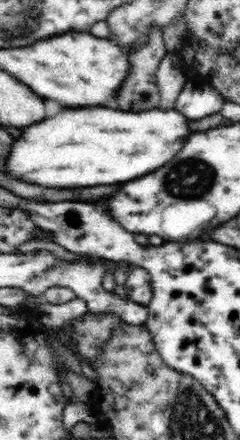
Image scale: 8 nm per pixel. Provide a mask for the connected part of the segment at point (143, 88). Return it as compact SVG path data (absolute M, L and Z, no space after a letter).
M148 32L147 43L128 54L131 71L126 84L118 92L118 109L140 112L140 110L158 108L160 104L156 72L164 56L167 55L162 32Z

